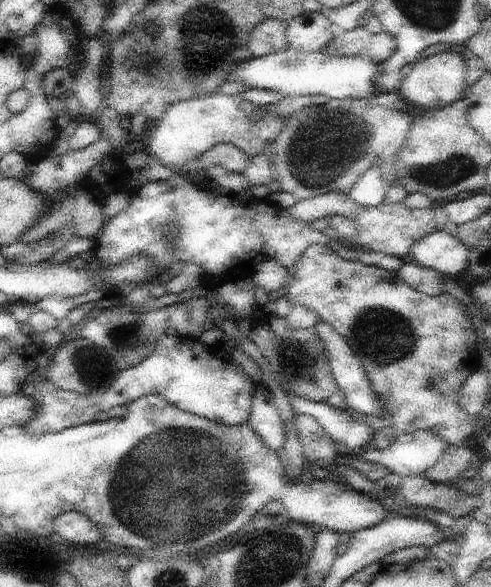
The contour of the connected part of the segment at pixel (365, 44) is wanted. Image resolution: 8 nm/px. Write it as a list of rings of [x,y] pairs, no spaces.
[[[362,24],[351,31],[337,30],[324,51],[335,57],[371,56],[377,62],[386,62],[397,52],[397,40],[385,31],[371,34]]]

